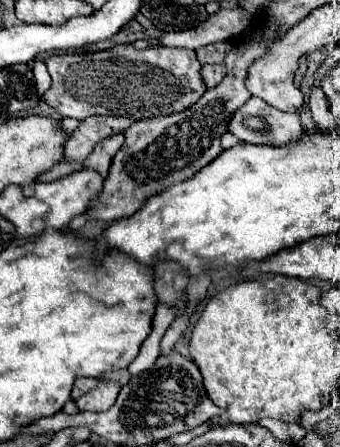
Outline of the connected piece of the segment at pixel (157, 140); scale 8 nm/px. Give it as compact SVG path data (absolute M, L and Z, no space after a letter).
M260 41L230 51L224 63L228 75L218 87L208 89L198 99L196 105L172 115L136 121L124 133L124 145L114 155L102 191L96 197L92 197L86 213L96 221L108 221L108 223L130 217L146 203L148 197L158 195L164 189L194 177L202 167L206 167L212 159L216 159L222 153L220 137L226 133L228 119L236 109L240 109L250 99L250 93L246 91L244 85L248 67L260 57L260 53L268 49L268 43L270 41Z

